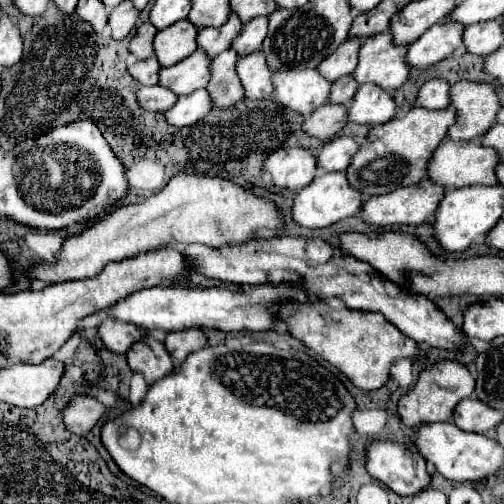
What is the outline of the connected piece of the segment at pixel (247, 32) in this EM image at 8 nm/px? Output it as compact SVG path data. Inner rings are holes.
M259 16L259 18L247 22L245 28L243 28L243 32L235 38L233 50L237 50L241 56L247 56L251 52L261 50L263 40L265 40L265 36L269 32L267 26L269 26L269 18L267 16Z

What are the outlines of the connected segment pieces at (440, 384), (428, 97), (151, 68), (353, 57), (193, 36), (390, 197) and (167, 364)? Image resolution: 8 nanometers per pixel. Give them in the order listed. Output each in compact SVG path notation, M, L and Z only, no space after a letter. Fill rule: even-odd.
M441 360L433 366L427 366L419 374L415 386L399 398L397 412L407 428L419 426L423 422L447 422L451 418L457 402L463 398L469 398L473 394L473 388L475 388L475 380L461 362Z
M435 78L425 82L425 86L419 90L419 104L427 108L447 108L451 106L451 84L445 78Z
M151 56L147 60L141 60L137 64L133 64L129 68L131 74L135 74L135 78L141 82L141 84L157 84L159 82L159 64L157 64L157 58Z
M349 38L345 40L331 56L327 56L321 64L319 64L319 72L323 72L323 76L327 76L327 80L337 80L339 76L345 74L353 74L357 64L359 64L359 48L361 48L363 38Z
M189 20L159 30L155 36L155 54L161 66L173 66L197 50L197 26Z
M423 178L419 184L407 186L407 188L399 188L395 192L389 194L381 194L381 196L371 196L361 210L361 216L365 222L375 224L375 226L403 226L403 224L423 224L429 216L433 216L441 204L445 196L445 188L441 188L437 182Z
M147 334L143 340L137 340L125 354L127 364L133 372L141 372L147 380L147 384L153 384L161 380L163 376L171 374L173 370L173 360L165 346Z

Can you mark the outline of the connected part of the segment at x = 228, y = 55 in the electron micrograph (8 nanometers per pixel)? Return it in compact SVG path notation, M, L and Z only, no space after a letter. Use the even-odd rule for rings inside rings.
M227 50L213 60L213 76L207 90L215 96L215 108L229 108L245 96L245 88L235 72L239 58L237 52Z

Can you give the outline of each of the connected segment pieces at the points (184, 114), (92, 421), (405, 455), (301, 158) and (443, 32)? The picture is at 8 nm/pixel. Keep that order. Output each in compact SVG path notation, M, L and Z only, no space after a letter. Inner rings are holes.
M201 88L187 96L181 96L177 104L165 112L165 116L169 124L181 128L181 126L199 122L201 118L205 118L211 112L211 108L213 108L213 98L205 88Z
M73 396L63 408L63 424L69 432L85 436L103 416L105 406L91 396Z
M369 442L365 450L365 468L369 476L383 482L399 496L413 496L429 486L425 460L403 444Z
M281 148L265 160L263 170L271 174L275 186L301 190L315 178L317 160L311 150Z
M443 20L435 24L417 42L409 46L407 60L415 68L425 68L449 58L463 44L463 30L465 26L453 20Z

